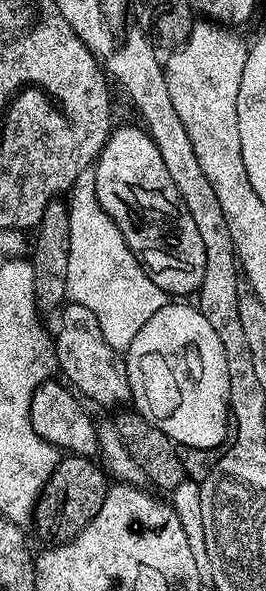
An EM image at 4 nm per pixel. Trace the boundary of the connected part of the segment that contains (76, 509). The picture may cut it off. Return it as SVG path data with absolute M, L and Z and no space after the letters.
M61 456L46 487L40 492L36 509L30 518L31 524L36 524L37 535L48 541L44 543L65 545L67 541L73 541L92 522L104 502L104 477L106 478L105 470L91 457Z

